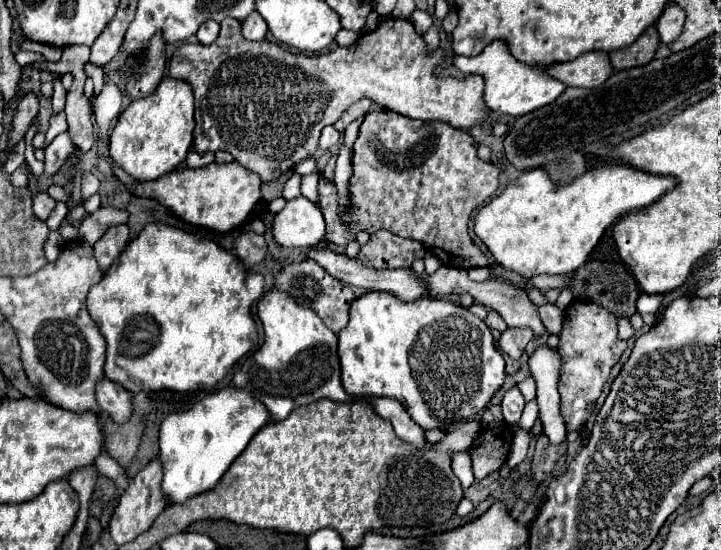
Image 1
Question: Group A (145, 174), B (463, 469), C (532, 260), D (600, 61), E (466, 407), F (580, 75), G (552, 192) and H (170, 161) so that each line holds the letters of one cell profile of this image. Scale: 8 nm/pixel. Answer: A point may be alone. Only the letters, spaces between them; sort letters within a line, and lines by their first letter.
A H
B
C G
D F
E

